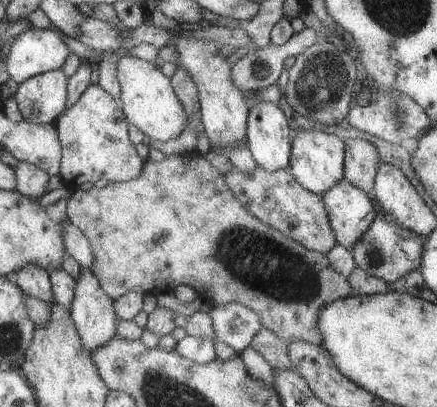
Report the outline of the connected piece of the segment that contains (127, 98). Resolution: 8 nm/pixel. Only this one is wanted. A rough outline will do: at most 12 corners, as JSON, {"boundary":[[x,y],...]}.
{"boundary":[[124,55],[121,105],[149,138],[169,141],[188,114],[156,64]]}

